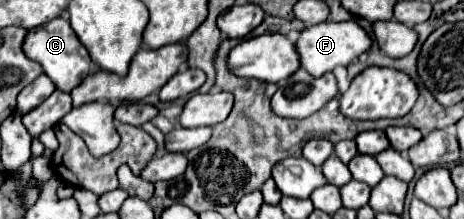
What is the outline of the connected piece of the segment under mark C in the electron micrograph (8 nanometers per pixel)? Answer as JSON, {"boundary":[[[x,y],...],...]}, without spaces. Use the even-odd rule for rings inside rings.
{"boundary":[[[56,17],[42,27],[30,29],[30,33],[26,35],[26,41],[24,41],[24,53],[42,65],[44,73],[50,77],[50,81],[56,85],[56,89],[72,91],[90,75],[92,59],[90,59],[88,51],[84,49],[84,45],[80,43],[80,39],[76,37],[70,23],[62,17]]]}

